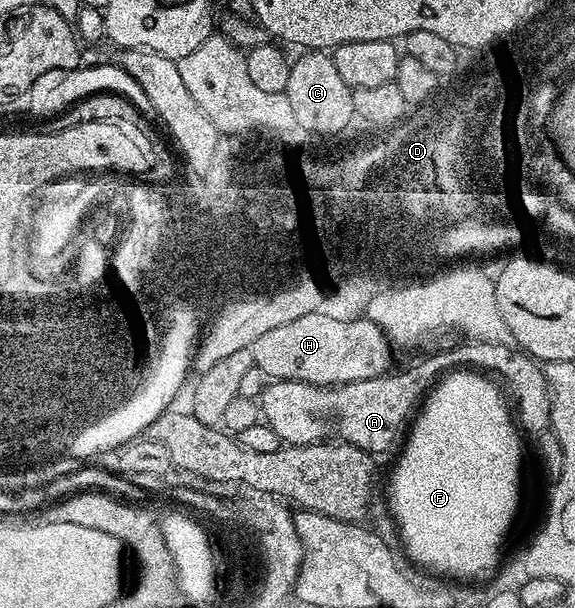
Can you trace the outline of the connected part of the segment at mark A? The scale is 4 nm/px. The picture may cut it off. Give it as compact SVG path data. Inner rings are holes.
M493 339L462 341L459 347L454 347L451 351L442 351L439 355L430 355L427 359L420 360L415 367L377 375L368 381L340 383L337 387L321 387L311 383L279 379L262 389L260 415L276 432L279 440L292 447L323 442L323 427L326 431L335 431L338 434L335 436L341 442L356 445L368 453L386 451L407 434L426 396L443 375L455 369L473 369L487 376L497 377L508 395L510 390L509 398L516 412L517 426L527 436L530 434L530 437L537 437L540 433L551 430L552 401L550 387L546 384L546 374L525 351L513 346L510 348L502 342Z

